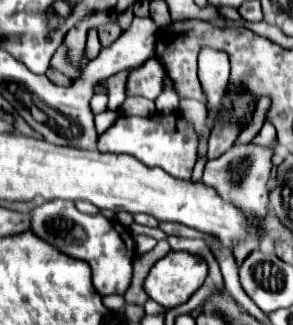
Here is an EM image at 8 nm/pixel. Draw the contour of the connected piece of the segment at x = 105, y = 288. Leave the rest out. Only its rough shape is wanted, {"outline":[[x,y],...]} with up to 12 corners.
{"outline":[[49,200],[31,230],[85,260],[101,296],[125,294],[135,240],[101,214]]}

